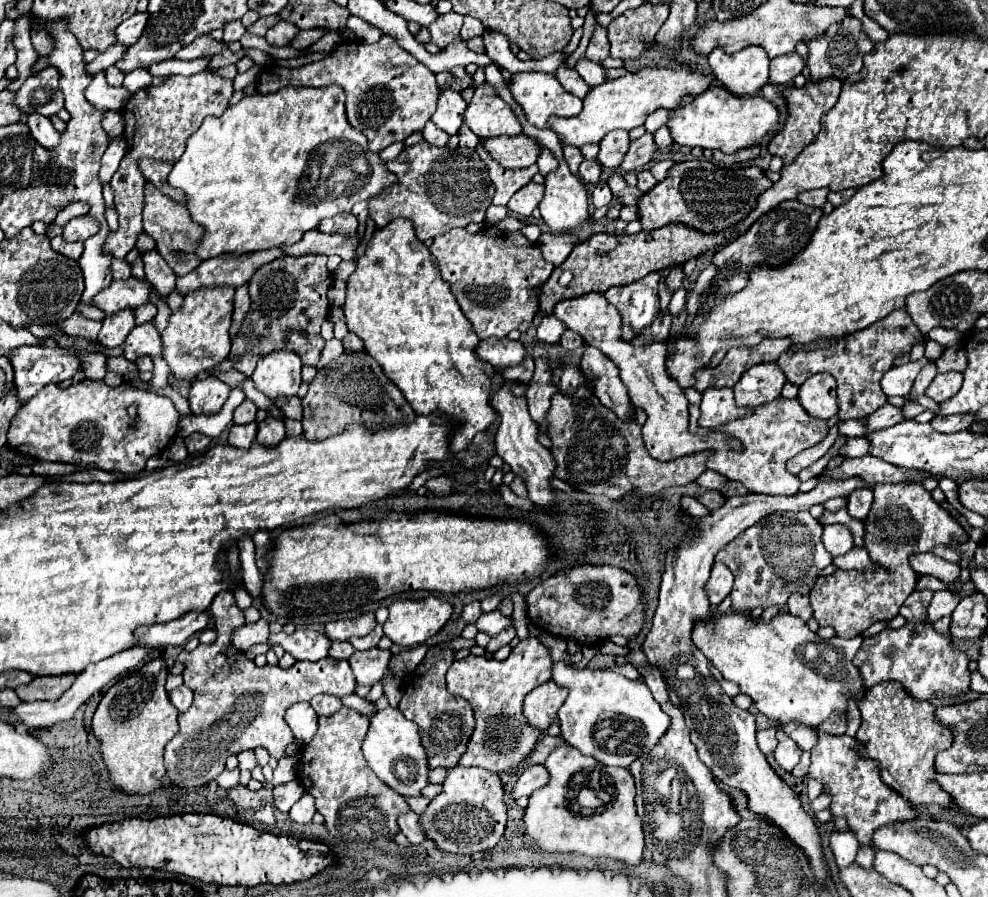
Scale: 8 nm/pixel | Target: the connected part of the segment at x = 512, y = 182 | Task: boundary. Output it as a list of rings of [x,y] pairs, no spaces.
[[[477,145],[477,153],[479,157],[487,163],[489,167],[489,175],[491,175],[491,181],[495,185],[495,197],[493,197],[493,205],[507,205],[509,199],[513,197],[515,191],[519,191],[523,185],[527,185],[533,175],[537,173],[537,167],[531,165],[527,169],[517,169],[517,171],[509,171],[509,169],[503,169],[501,165],[497,165],[481,145]]]

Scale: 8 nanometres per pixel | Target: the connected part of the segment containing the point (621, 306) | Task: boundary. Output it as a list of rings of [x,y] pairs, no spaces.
[[[649,273],[647,277],[623,285],[623,287],[611,287],[605,291],[605,297],[611,305],[617,307],[621,315],[627,315],[625,321],[629,327],[639,335],[643,329],[651,327],[655,321],[655,315],[659,315],[659,303],[653,289],[659,289],[659,273]]]

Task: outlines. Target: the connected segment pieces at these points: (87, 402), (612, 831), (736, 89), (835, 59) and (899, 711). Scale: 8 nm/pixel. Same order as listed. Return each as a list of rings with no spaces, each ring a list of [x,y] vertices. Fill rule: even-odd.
[[[85,379],[67,389],[53,383],[31,397],[11,419],[7,447],[41,461],[63,461],[105,471],[139,473],[145,469],[149,457],[161,453],[167,443],[173,441],[179,419],[181,415],[169,397],[137,389],[129,381],[123,381],[119,387],[109,387],[105,381]],[[129,405],[137,405],[135,431],[129,429],[133,423],[127,415]]]
[[[557,747],[545,761],[545,767],[551,775],[549,783],[537,789],[529,797],[525,809],[525,825],[529,837],[545,853],[579,853],[587,857],[603,857],[625,863],[627,867],[637,867],[643,861],[643,823],[637,815],[635,805],[635,781],[629,769],[623,767],[605,767],[593,757],[583,755],[575,747]],[[581,785],[593,787],[597,797],[603,801],[603,811],[595,815],[581,817],[567,807],[567,801],[573,799],[571,791],[579,791]]]
[[[715,47],[709,53],[709,65],[715,77],[733,95],[755,95],[769,81],[769,63],[771,59],[763,47],[747,47],[733,55]]]
[[[845,17],[843,23],[829,27],[825,35],[821,35],[819,39],[809,41],[807,47],[809,47],[807,67],[811,71],[811,81],[815,81],[815,83],[819,79],[829,79],[829,77],[837,77],[841,81],[849,79],[851,75],[855,75],[855,73],[861,71],[863,57],[873,51],[873,43],[861,31],[861,21],[855,19],[855,17]]]
[[[881,683],[867,689],[867,697],[859,703],[861,727],[857,739],[865,743],[865,757],[879,759],[881,779],[909,799],[913,805],[937,803],[951,809],[951,797],[935,783],[935,755],[953,743],[951,727],[935,719],[937,707],[929,701],[917,701],[899,687],[899,683]]]

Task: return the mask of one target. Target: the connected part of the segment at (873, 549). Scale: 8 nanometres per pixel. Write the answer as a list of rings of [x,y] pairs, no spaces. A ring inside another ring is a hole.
[[[879,483],[873,489],[875,501],[869,517],[865,519],[865,549],[871,559],[879,563],[877,571],[837,571],[821,577],[811,591],[813,617],[821,627],[833,627],[839,637],[851,639],[869,629],[875,621],[889,621],[897,615],[903,601],[915,589],[915,571],[909,567],[907,557],[914,553],[933,551],[938,545],[963,545],[969,535],[945,511],[929,491],[917,483]]]

